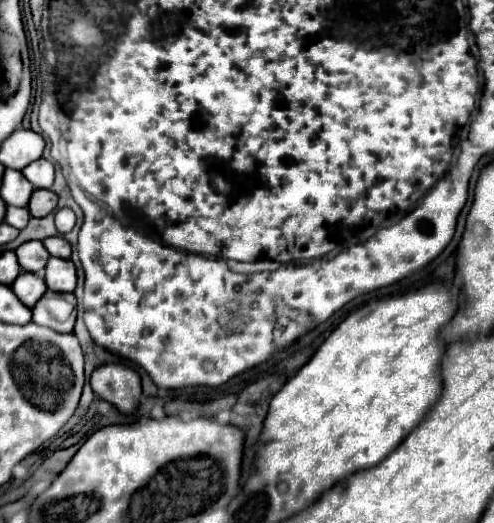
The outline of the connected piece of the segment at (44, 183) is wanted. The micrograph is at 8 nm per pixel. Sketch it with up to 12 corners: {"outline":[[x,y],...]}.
{"outline":[[37,159],[23,169],[35,189],[51,189],[55,167]]}

